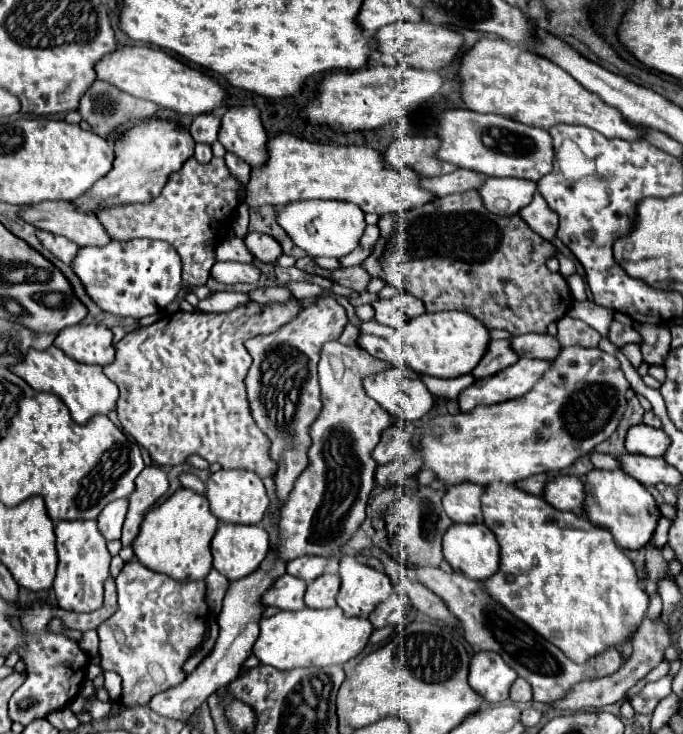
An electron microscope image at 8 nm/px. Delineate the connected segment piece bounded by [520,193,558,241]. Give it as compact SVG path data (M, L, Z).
M536 193L532 203L520 211L520 217L530 225L532 231L540 233L540 237L544 237L548 241L552 241L556 237L558 217L556 217L556 213L552 213L548 209L548 205L540 193Z

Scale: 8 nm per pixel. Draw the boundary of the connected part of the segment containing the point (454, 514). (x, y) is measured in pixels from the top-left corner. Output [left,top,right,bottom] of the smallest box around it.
[442,481,484,523]

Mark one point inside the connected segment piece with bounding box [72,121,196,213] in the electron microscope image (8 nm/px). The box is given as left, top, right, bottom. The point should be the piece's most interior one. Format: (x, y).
(147, 154)

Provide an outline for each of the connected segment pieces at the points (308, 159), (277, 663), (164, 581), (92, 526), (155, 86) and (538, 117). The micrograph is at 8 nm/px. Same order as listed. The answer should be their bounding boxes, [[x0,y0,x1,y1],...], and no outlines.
[[248,133,434,213],[254,607,372,671],[98,561,208,707],[54,521,110,611],[96,47,228,115],[462,39,646,141]]

